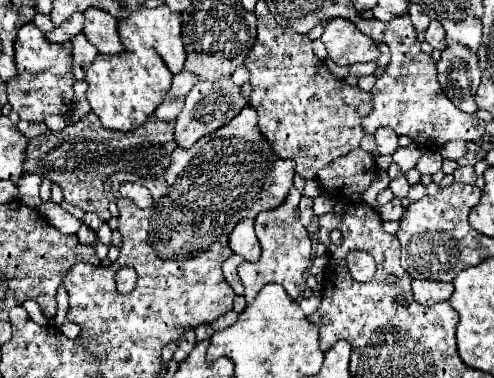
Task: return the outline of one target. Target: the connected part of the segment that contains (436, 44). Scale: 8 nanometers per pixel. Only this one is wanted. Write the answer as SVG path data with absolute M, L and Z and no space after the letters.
M430 21L428 29L426 29L426 41L434 47L434 49L444 49L446 47L446 31L442 27L440 21Z

